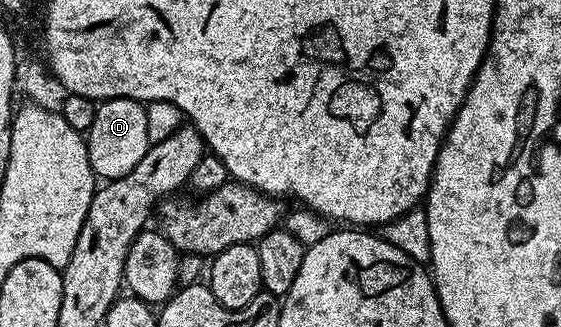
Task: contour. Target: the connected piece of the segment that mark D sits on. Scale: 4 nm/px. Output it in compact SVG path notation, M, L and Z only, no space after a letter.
M116 97L115 99L100 102L97 105L95 120L85 134L85 140L87 142L90 165L96 178L106 182L125 178L135 169L136 164L143 159L152 144L148 134L145 105L130 97Z

